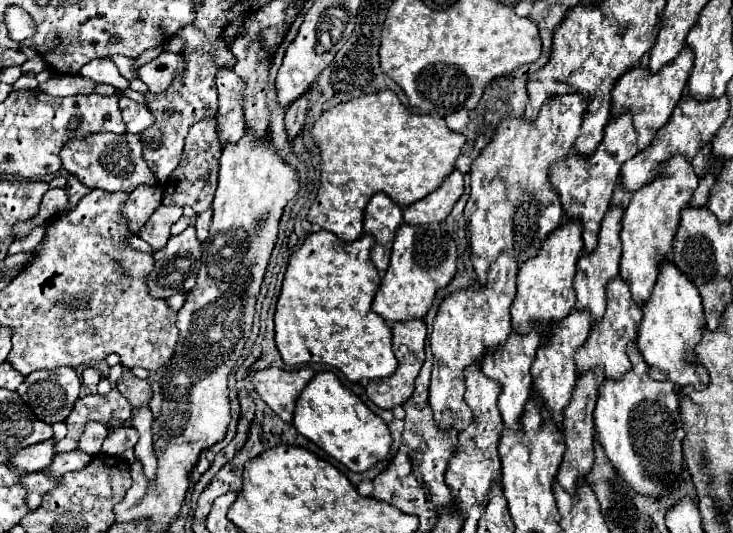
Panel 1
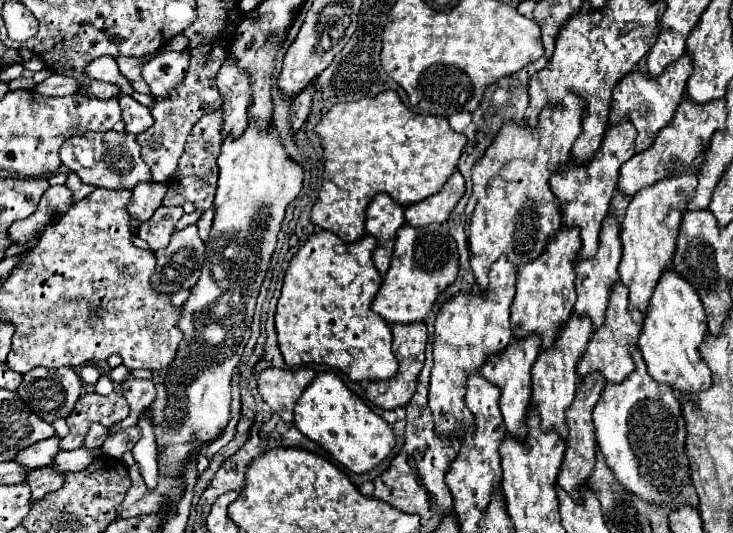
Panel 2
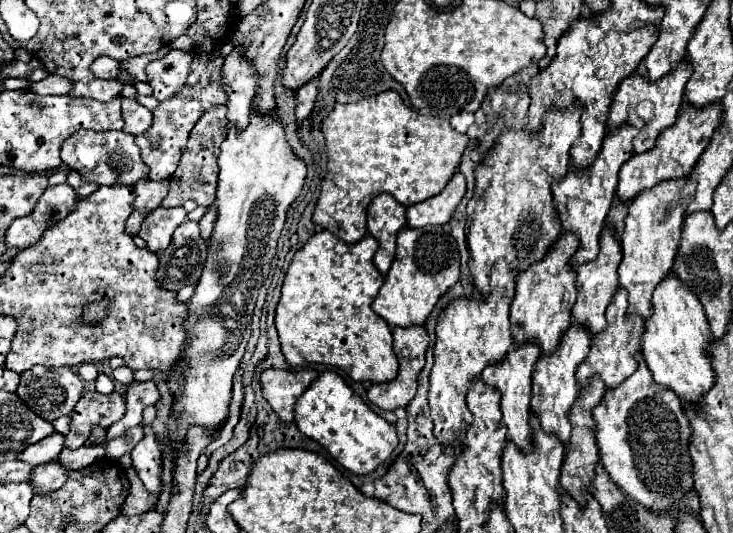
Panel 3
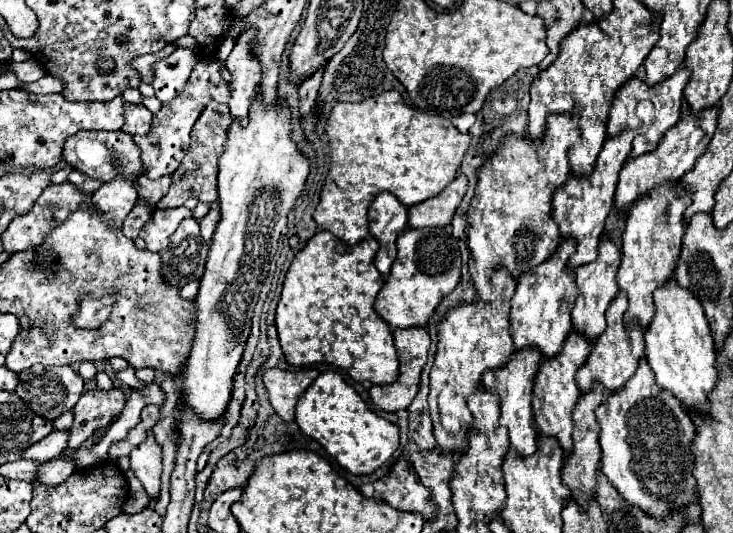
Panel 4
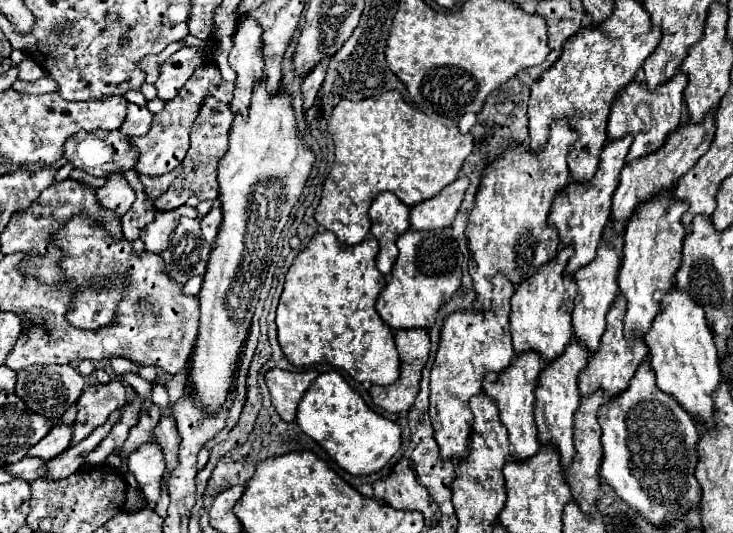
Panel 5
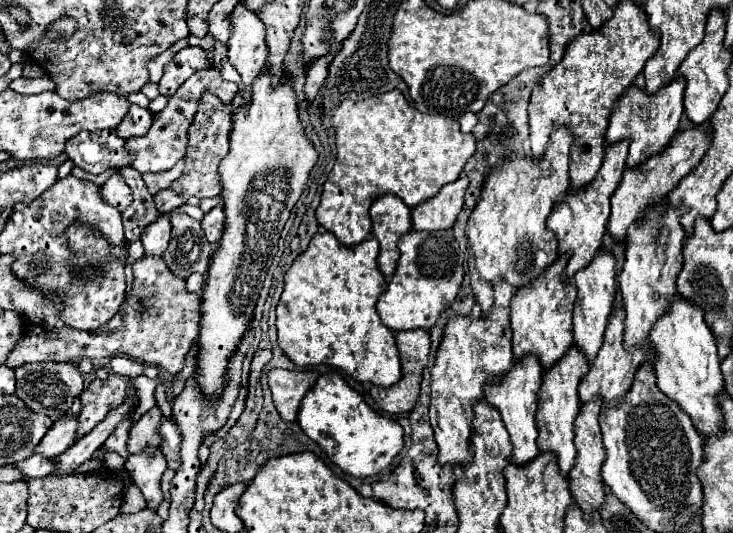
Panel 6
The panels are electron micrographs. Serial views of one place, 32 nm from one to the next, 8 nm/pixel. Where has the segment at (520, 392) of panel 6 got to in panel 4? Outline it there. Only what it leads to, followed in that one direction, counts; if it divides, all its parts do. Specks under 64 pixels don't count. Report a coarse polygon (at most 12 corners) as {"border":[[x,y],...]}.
{"border":[[514,352],[482,386],[500,398],[500,424],[512,448],[532,456],[534,378],[542,354]]}

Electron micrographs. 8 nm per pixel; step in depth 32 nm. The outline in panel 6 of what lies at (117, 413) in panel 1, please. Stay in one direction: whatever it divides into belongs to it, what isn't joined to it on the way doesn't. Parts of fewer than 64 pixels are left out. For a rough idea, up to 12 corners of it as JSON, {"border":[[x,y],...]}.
{"border":[[110,374],[82,392],[78,438],[126,396],[126,380]]}

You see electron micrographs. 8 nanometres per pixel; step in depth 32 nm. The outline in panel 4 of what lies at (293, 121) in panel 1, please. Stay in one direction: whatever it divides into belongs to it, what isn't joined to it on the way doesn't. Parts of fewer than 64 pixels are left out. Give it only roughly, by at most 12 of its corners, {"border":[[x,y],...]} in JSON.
{"border":[[324,68],[300,84],[300,114],[306,116],[316,102]]}

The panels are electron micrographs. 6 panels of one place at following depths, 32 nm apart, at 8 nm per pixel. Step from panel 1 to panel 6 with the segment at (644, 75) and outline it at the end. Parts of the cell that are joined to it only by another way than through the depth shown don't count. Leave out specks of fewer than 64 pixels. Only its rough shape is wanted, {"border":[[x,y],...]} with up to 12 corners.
{"border":[[682,78],[652,96],[628,88],[606,144],[630,140],[628,168],[658,156],[678,132]]}

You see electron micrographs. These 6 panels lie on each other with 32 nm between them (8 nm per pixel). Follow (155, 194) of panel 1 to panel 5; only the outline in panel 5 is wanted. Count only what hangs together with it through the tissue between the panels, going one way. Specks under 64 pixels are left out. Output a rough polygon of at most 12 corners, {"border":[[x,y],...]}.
{"border":[[182,164],[164,176],[142,176],[150,198],[166,192],[180,174]]}

